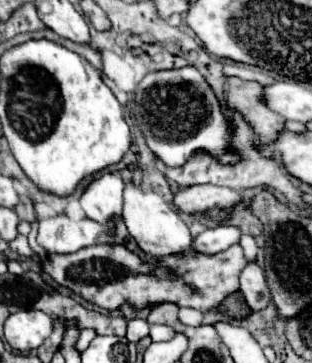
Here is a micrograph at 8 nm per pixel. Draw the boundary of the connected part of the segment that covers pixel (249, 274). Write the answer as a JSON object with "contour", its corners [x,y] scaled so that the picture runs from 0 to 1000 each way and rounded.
{"contour":[[[795,722],[769,755],[769,804],[782,810],[795,843],[821,860],[865,832],[865,799],[853,782],[846,744],[821,722]]]}

